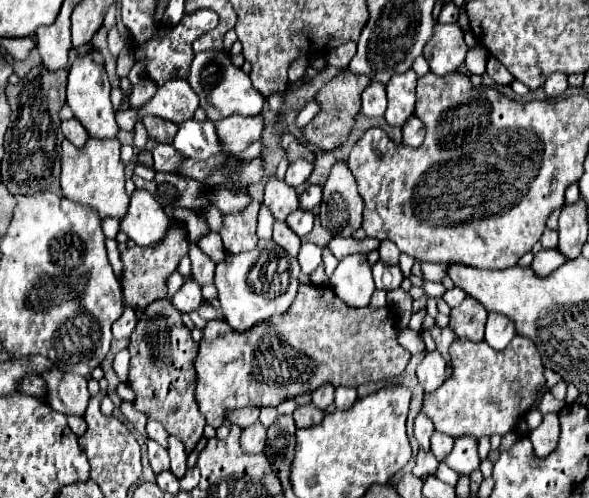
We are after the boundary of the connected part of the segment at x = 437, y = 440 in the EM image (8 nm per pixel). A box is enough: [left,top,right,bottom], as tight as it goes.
[431,431,453,461]

